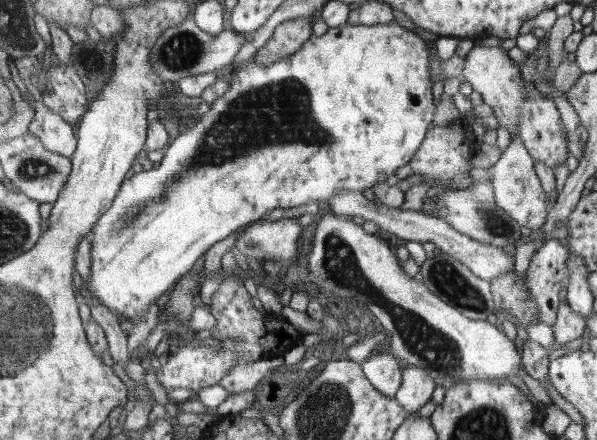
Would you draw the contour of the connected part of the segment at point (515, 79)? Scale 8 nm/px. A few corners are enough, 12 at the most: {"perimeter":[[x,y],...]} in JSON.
{"perimeter":[[501,46],[465,52],[466,79],[499,126],[554,169],[559,112]]}

